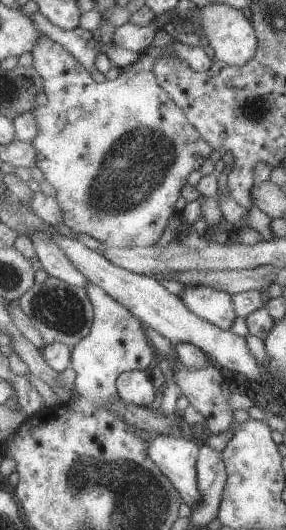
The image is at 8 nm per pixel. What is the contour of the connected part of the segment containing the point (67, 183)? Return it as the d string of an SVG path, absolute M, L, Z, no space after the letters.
M42 35L38 44L35 46L32 54L34 61L32 67L39 73L42 82L45 84L45 94L48 96L48 103L44 106L38 106L32 113L36 115L40 125L40 134L34 139L33 145L37 150L38 168L43 172L44 178L56 190L56 198L59 200L61 207L64 211L65 224L77 234L88 234L89 236L97 239L103 245L108 247L118 248L134 248L134 247L152 247L158 244L158 240L164 236L166 224L171 216L178 214L176 210L176 202L180 200L182 188L188 182L188 176L194 170L200 170L204 160L212 154L213 146L200 134L200 131L194 126L184 109L172 98L172 95L160 87L160 83L156 82L155 77L155 64L160 58L168 58L174 56L186 61L194 70L199 73L206 73L207 70L212 68L212 58L207 54L204 46L192 46L182 43L172 43L165 47L150 46L144 53L139 55L135 63L131 63L123 67L120 71L118 78L113 81L105 80L102 83L96 82L92 78L90 71L77 59L65 46L59 42L52 40L48 35Z

